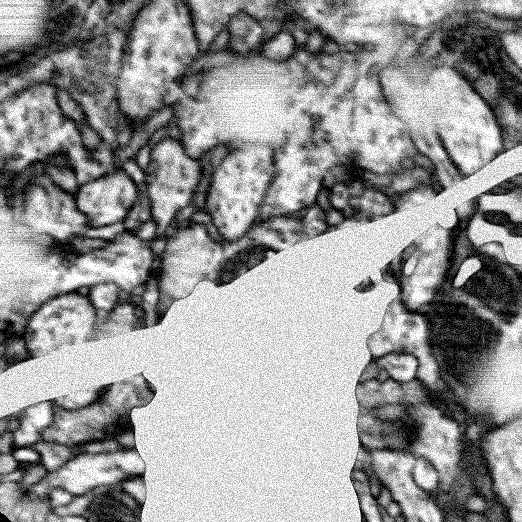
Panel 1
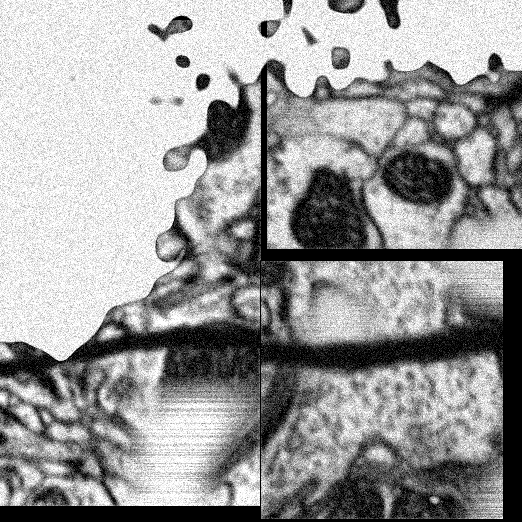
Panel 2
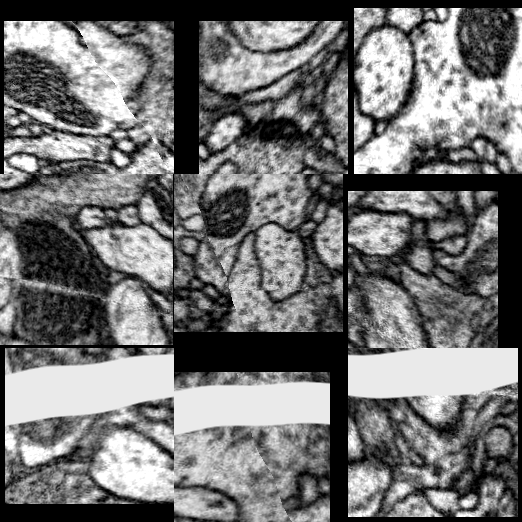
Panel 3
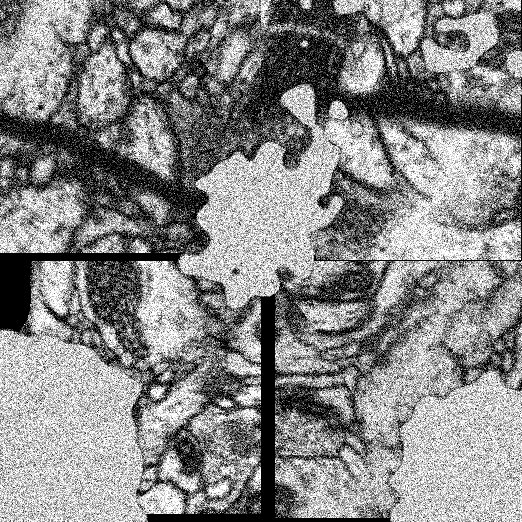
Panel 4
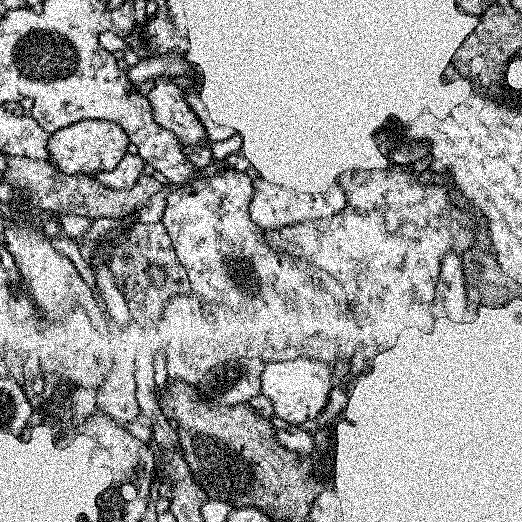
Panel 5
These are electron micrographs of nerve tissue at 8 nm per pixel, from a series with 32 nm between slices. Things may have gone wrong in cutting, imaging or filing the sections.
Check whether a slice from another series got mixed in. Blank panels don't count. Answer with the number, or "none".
2

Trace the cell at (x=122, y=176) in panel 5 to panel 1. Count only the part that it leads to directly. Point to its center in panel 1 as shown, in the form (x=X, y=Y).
(x=105, y=298)

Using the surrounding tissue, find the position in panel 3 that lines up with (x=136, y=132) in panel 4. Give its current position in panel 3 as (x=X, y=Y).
(x=370, y=301)

